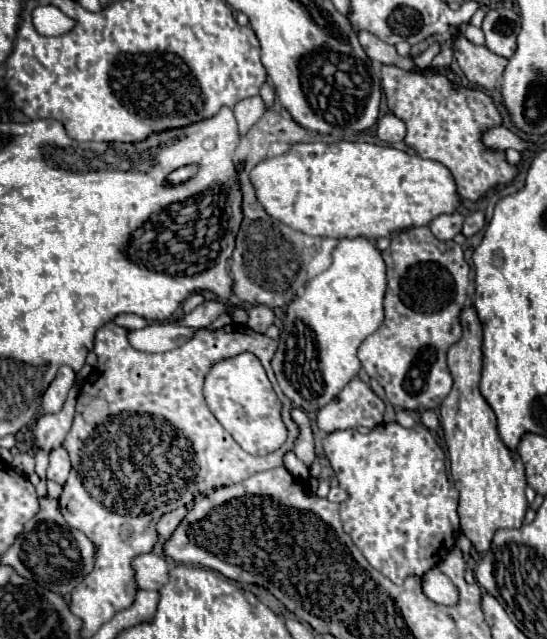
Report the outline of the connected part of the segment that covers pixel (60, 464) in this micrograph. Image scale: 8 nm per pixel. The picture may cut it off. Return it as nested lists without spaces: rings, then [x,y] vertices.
[[[58,447],[54,449],[54,453],[50,453],[50,465],[48,465],[48,479],[58,483],[58,485],[64,485],[66,479],[70,475],[70,459],[68,459],[68,453]]]

